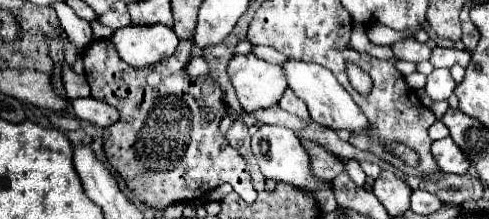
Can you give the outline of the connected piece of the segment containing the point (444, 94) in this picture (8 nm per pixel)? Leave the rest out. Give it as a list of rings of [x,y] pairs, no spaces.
[[[436,68],[428,76],[428,82],[424,86],[424,90],[428,92],[428,96],[432,100],[448,100],[452,96],[454,88],[456,88],[456,82],[450,76],[450,70],[448,68]]]

